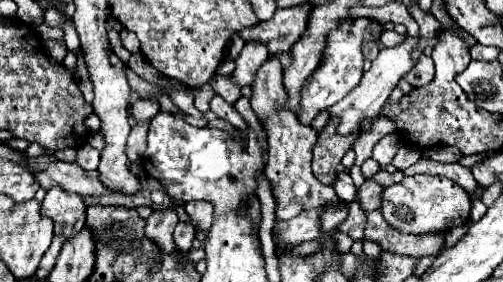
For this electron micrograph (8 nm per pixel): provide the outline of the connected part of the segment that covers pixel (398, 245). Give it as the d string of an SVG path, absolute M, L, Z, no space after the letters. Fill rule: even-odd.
M372 210L366 214L366 238L380 244L382 250L392 252L392 254L402 254L402 256L412 256L412 258L422 258L422 256L436 256L446 242L446 234L402 234L394 230L380 214L380 210Z

